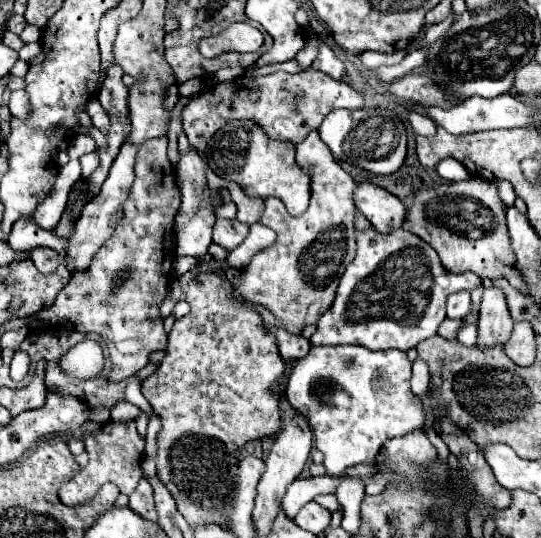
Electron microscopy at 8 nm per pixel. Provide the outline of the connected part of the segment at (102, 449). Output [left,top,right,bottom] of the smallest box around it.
[59,422,145,506]

